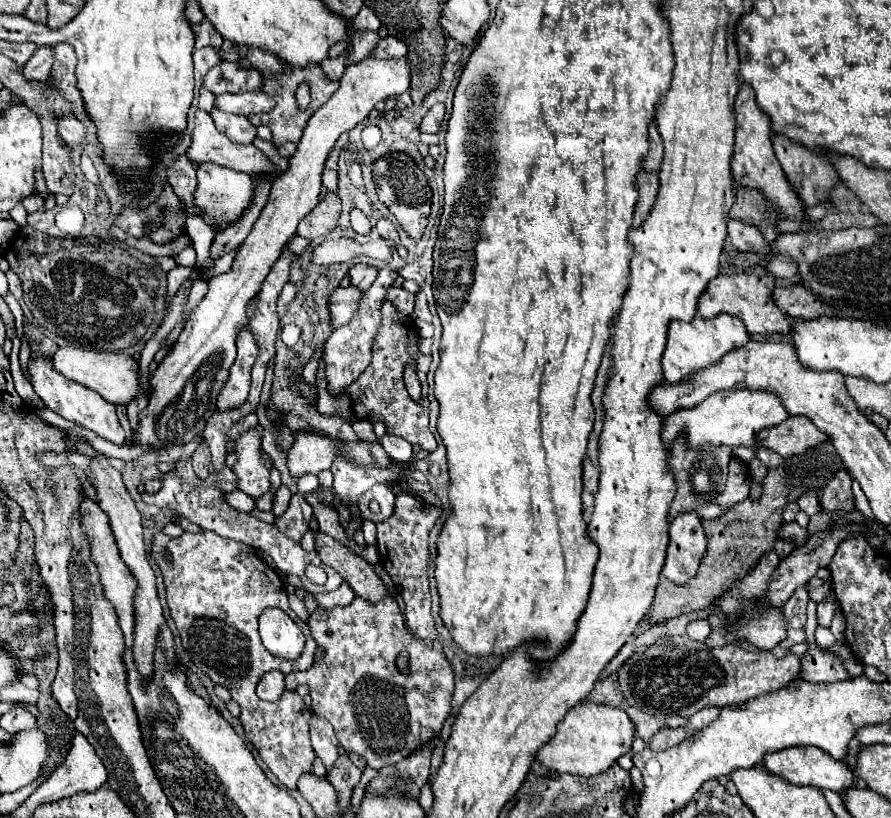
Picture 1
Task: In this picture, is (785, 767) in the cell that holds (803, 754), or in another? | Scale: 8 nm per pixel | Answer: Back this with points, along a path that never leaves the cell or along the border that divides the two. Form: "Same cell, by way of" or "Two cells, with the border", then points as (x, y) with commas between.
Same cell, by way of (796, 765)

